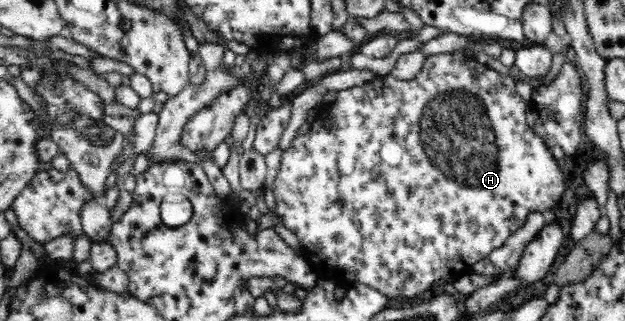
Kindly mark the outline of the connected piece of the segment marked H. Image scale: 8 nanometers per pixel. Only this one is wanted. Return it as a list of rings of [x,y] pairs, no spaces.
[[[463,52],[434,54],[426,58],[414,80],[400,80],[388,73],[364,86],[340,90],[334,101],[325,104],[319,123],[312,126],[306,134],[294,137],[291,145],[283,151],[280,168],[272,185],[272,194],[276,200],[275,213],[281,224],[297,236],[302,248],[302,258],[310,264],[320,281],[330,281],[332,285],[341,287],[359,283],[391,298],[411,298],[429,291],[441,279],[449,282],[458,280],[472,272],[476,262],[507,244],[508,237],[526,222],[528,215],[533,212],[548,214],[566,189],[560,163],[541,138],[528,128],[525,110],[526,101],[516,93],[515,80],[510,75],[502,75],[492,67],[467,57]]]

